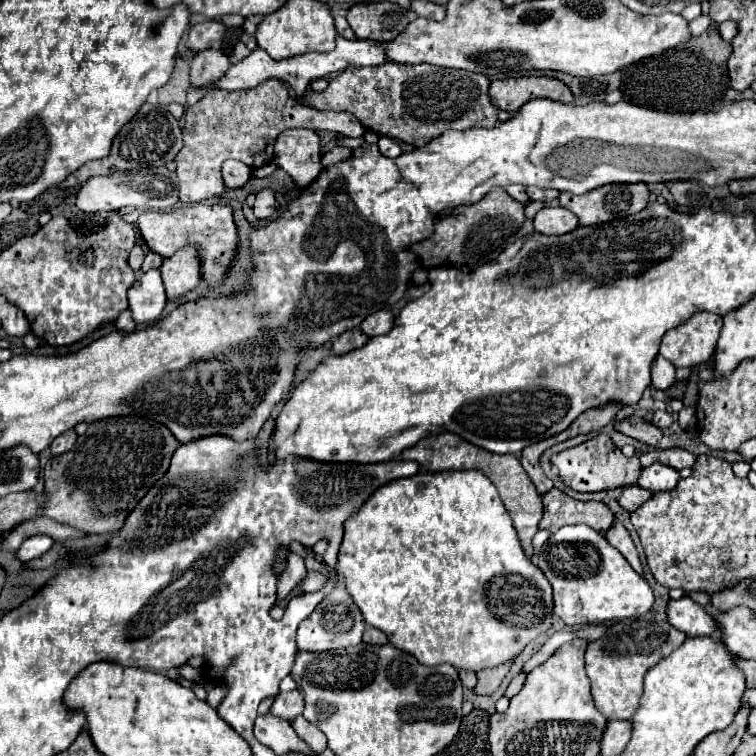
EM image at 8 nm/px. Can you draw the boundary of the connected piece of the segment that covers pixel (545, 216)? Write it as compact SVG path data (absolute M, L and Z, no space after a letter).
M544 207L534 219L534 229L544 235L564 235L578 225L578 217L564 207Z

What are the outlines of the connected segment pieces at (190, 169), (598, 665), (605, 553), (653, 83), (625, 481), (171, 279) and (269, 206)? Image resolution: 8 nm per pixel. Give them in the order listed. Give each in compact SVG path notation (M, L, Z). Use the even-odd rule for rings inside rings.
M268 79L244 91L212 89L200 103L186 109L184 147L174 159L176 175L180 179L180 201L198 203L218 197L226 189L220 171L220 165L226 159L240 159L250 167L262 167L274 155L272 143L276 137L290 127L334 131L346 137L362 137L366 131L352 113L318 111L296 103L280 79Z
M638 619L632 623L618 621L608 627L606 635L590 641L586 647L586 675L592 683L592 697L596 709L606 719L630 719L642 697L642 681L650 665L668 657L686 641L686 635L662 621Z
M572 525L556 531L536 555L536 565L554 589L554 615L570 627L640 617L654 605L654 595L646 579L628 567L628 561L602 533L588 525Z
M716 23L710 25L700 37L692 37L690 43L684 43L680 47L674 47L672 51L664 51L662 55L642 59L622 71L622 87L620 91L624 93L626 101L632 101L642 107L650 109L660 109L660 111L710 111L710 109L720 109L718 105L726 103L726 93L730 89L730 79L728 79L728 69L726 61L732 53L732 45L724 41L716 29Z
M604 433L576 447L570 447L570 449L564 449L552 455L550 461L554 467L558 467L560 479L564 481L564 485L574 491L582 491L582 493L584 491L604 491L604 489L614 489L614 487L636 483L640 469L642 469L638 457L626 457L618 447L614 447L610 437Z
M182 247L172 257L166 257L160 271L168 299L178 299L194 289L202 279L198 247Z
M262 189L262 191L258 191L258 193L256 193L256 203L254 203L254 215L256 215L258 219L268 219L268 217L272 217L272 215L276 213L274 203L276 203L276 199L274 199L274 191L272 191L272 189Z

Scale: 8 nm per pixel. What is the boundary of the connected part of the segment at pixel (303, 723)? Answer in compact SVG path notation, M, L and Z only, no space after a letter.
M296 717L296 719L292 721L292 727L294 727L294 731L298 733L298 737L304 739L314 751L324 751L324 749L326 749L326 739L324 739L324 735L320 733L320 729L318 729L316 725L308 723L304 717Z

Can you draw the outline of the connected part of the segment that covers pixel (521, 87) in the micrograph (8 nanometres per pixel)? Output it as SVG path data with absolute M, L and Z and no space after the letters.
M518 77L490 83L492 103L508 113L516 113L526 101L534 97L546 97L560 103L574 101L570 87L554 77Z

